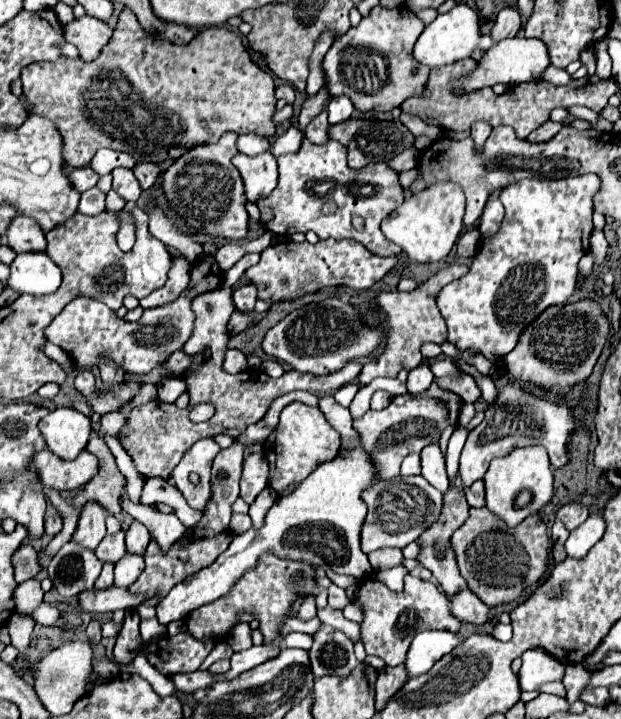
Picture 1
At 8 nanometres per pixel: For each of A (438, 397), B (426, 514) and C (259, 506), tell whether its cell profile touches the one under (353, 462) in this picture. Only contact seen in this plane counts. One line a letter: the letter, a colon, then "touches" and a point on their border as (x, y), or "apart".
A: touches (364, 450)
B: touches (364, 517)
C: touches (265, 515)

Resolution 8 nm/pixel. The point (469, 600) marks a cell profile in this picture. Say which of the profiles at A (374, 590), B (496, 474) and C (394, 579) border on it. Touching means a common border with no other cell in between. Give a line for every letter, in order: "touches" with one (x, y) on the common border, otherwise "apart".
A: touches (452, 613)
B: apart
C: apart

